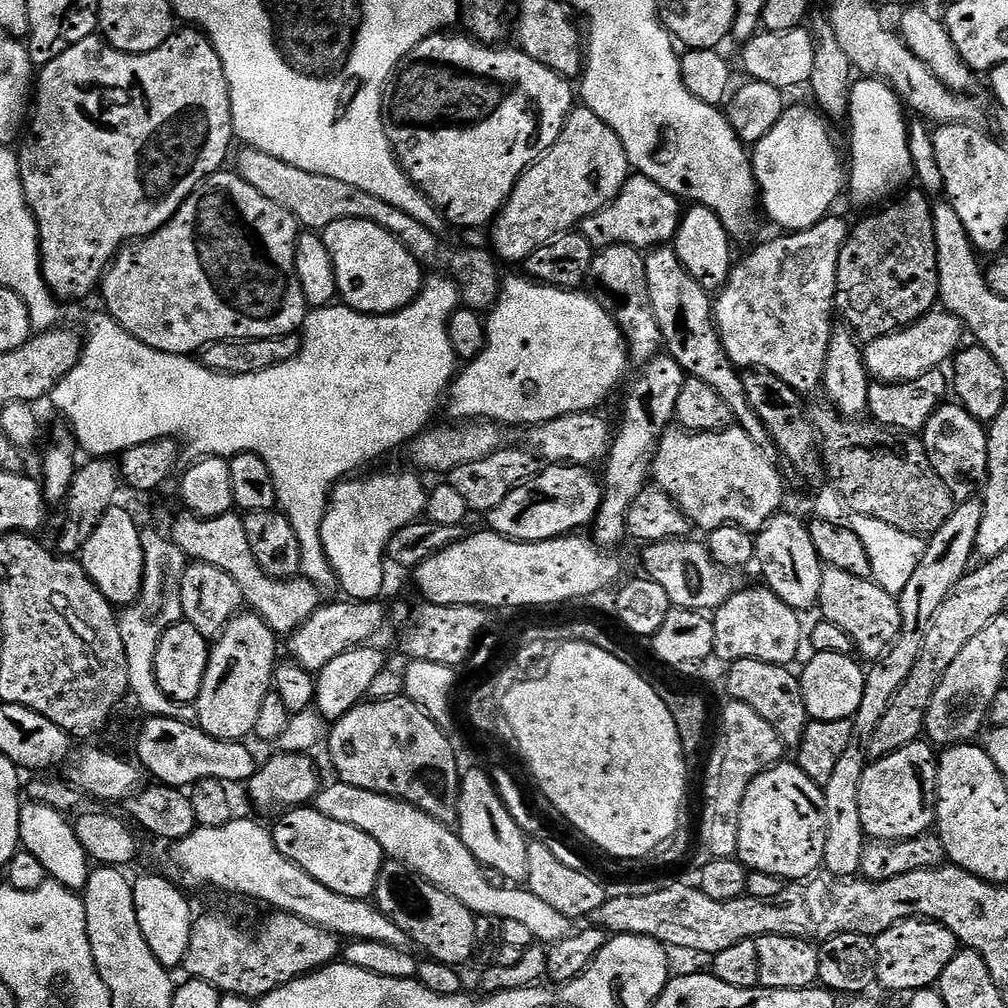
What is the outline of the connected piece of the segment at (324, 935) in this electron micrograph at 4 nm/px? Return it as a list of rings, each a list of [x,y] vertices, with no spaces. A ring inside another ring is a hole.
[[[273,911],[272,916],[268,916],[260,925],[257,926],[253,932],[247,932],[244,928],[239,928],[232,920],[227,920],[224,916],[200,916],[197,915],[192,922],[192,929],[190,930],[190,950],[186,950],[186,958],[184,959],[182,968],[183,971],[188,971],[187,975],[193,980],[201,980],[202,982],[210,982],[216,988],[219,988],[221,993],[229,996],[245,996],[251,1000],[259,1001],[261,996],[270,994],[275,988],[281,988],[284,984],[289,984],[292,980],[297,980],[299,976],[306,976],[309,972],[315,972],[318,968],[327,968],[329,964],[333,963],[341,955],[342,940],[335,932],[326,930],[322,926],[314,926],[310,922],[306,922],[302,918],[298,918],[289,912]]]

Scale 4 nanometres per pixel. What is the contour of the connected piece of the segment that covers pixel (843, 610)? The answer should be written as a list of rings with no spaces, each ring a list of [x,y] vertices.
[[[825,567],[818,612],[823,619],[846,630],[846,634],[850,634],[852,639],[853,649],[857,653],[861,652],[868,662],[879,660],[900,636],[902,614],[899,599],[882,590],[882,586],[878,586],[873,580],[854,578],[854,574],[846,574],[846,570]]]

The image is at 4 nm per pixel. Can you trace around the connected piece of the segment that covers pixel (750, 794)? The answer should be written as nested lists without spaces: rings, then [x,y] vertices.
[[[792,762],[775,764],[770,770],[758,774],[742,798],[742,814],[738,822],[738,846],[736,856],[745,868],[774,874],[785,882],[809,879],[821,871],[826,850],[826,802],[821,785],[806,778],[803,770]]]

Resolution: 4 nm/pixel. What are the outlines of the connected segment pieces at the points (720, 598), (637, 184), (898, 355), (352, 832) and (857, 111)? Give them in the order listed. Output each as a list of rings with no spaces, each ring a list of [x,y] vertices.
[[[692,539],[663,540],[643,545],[644,568],[642,572],[654,582],[658,582],[658,586],[665,588],[672,607],[708,614],[718,606],[722,606],[726,598],[740,591],[741,573],[731,568],[723,568],[721,564],[714,562],[707,543],[700,541],[699,544],[698,541]]]
[[[632,174],[622,186],[620,193],[601,212],[590,214],[580,221],[578,230],[584,235],[586,242],[590,242],[596,250],[615,244],[651,250],[671,245],[675,241],[681,215],[680,197],[662,190],[662,186],[658,186],[658,182],[650,178]]]
[[[931,310],[908,327],[899,328],[884,337],[865,343],[864,365],[868,367],[868,375],[873,381],[905,384],[947,365],[965,343],[964,336],[966,340],[964,323],[953,312]]]
[[[314,806],[290,808],[270,831],[278,850],[290,858],[314,882],[322,882],[326,890],[334,890],[334,894],[342,894],[346,898],[367,900],[376,891],[378,874],[386,863],[382,846],[366,834],[366,830],[358,830],[358,826],[350,826],[346,822],[338,822],[334,818],[326,818]]]
[[[860,78],[853,83],[846,117],[846,124],[852,127],[852,164],[850,160],[846,192],[852,195],[854,203],[887,201],[909,187],[908,179],[911,181],[914,173],[908,145],[909,121],[904,112],[906,108],[900,97],[884,81]]]

